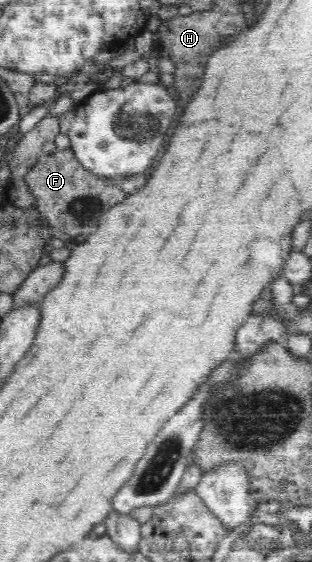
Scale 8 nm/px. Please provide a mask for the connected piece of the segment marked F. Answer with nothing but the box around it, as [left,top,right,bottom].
[22,148,127,237]

